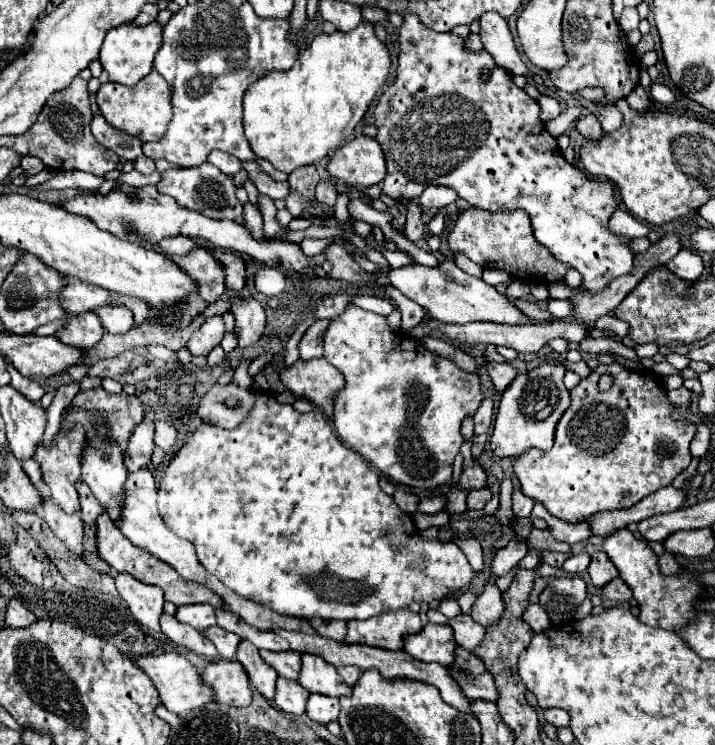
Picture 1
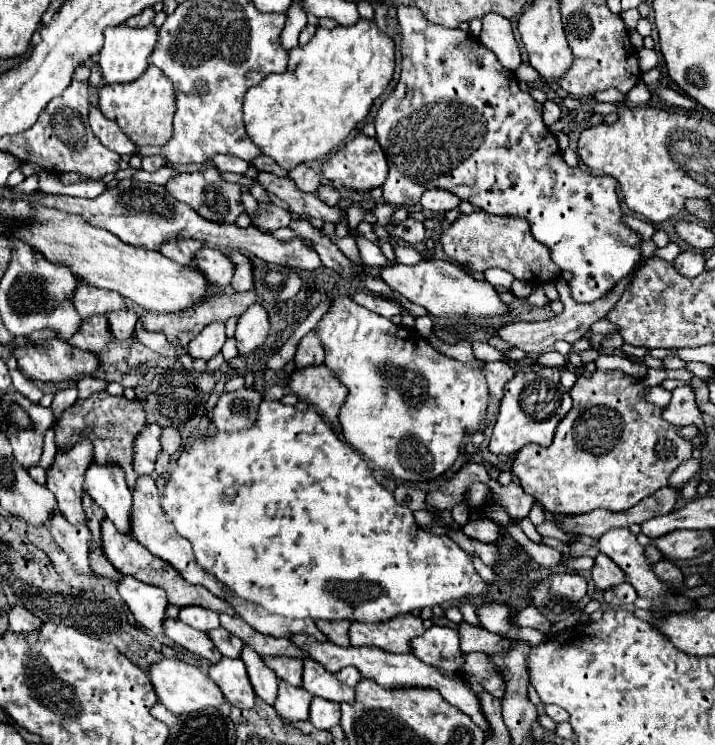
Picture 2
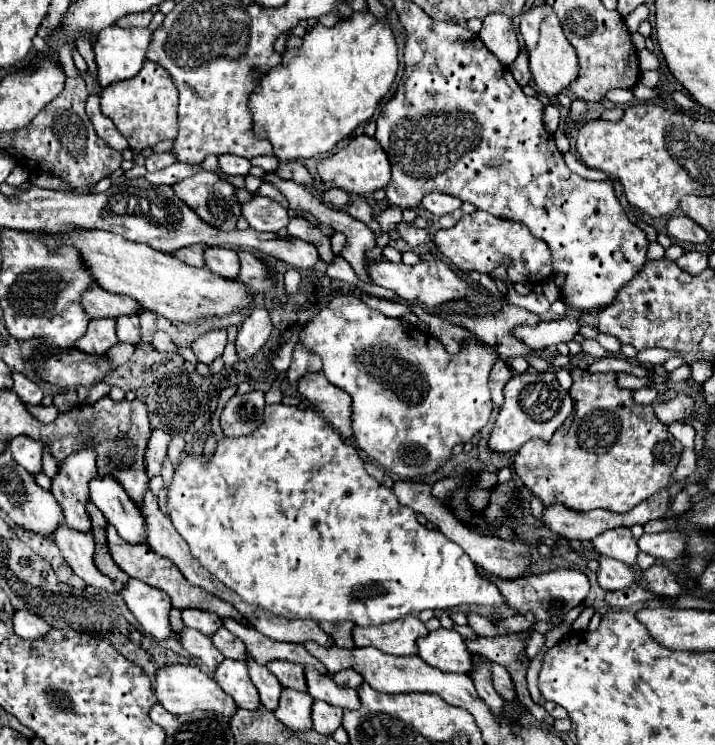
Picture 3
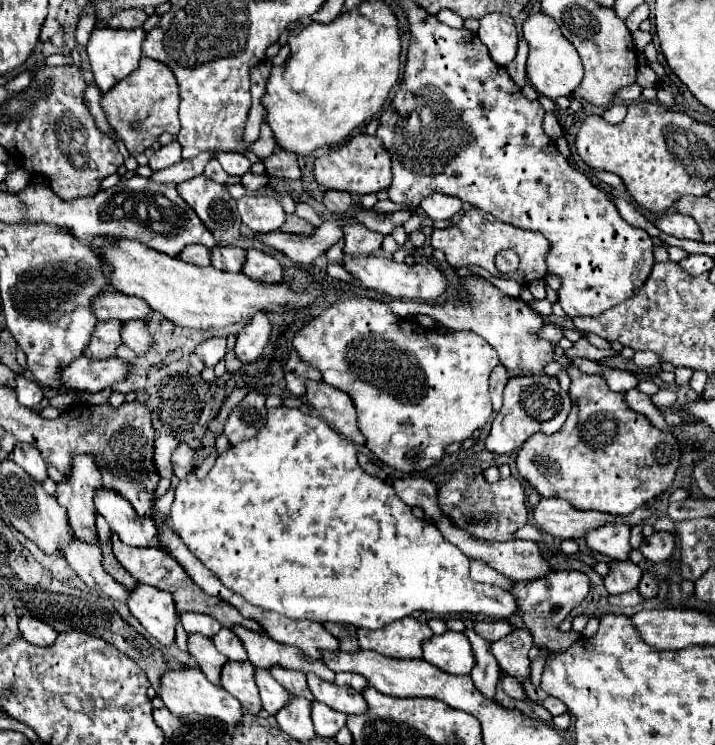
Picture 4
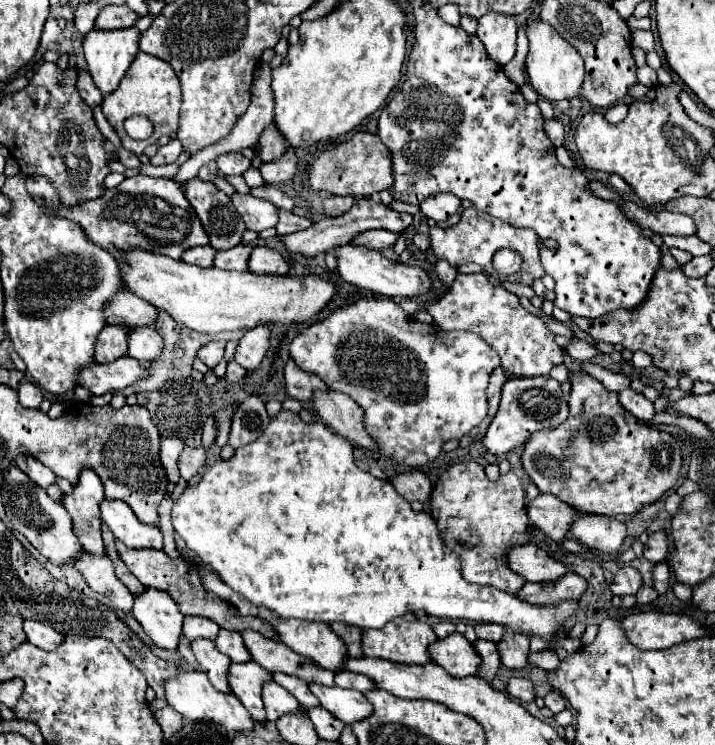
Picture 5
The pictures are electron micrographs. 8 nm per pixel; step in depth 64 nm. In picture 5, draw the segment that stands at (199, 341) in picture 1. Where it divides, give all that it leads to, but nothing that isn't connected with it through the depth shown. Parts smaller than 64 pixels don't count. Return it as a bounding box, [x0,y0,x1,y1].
[198,340,226,368]

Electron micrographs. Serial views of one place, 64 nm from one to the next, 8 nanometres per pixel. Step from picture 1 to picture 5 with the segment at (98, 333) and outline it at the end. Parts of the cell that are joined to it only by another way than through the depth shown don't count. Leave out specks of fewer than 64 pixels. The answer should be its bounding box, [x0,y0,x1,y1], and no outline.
[94,326,130,364]

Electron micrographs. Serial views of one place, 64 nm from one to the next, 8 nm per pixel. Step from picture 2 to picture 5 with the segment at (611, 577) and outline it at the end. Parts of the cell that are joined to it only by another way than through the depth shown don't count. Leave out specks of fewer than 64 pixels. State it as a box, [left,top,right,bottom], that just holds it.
[610,566,642,596]

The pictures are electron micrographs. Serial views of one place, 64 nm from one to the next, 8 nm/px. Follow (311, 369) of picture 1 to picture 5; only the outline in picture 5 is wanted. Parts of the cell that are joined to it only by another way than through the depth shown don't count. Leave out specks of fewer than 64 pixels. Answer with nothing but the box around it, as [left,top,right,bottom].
[314,390,376,450]

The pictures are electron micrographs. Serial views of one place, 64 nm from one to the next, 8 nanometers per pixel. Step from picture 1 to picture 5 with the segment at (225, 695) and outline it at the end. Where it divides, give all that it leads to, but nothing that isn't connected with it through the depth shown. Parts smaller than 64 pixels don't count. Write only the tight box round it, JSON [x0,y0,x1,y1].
[228,660,272,724]

